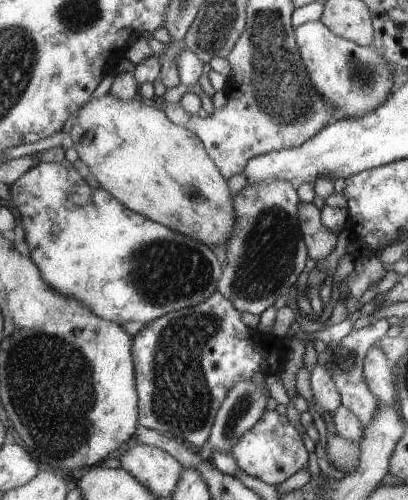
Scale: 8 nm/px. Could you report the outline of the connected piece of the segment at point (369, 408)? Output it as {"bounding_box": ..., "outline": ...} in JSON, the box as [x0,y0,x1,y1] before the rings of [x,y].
{"bounding_box":[317,319,392,426],"outline":[[[379,319],[376,323],[367,325],[359,330],[351,330],[339,342],[333,342],[329,347],[321,347],[319,350],[317,363],[329,370],[331,379],[333,379],[333,383],[335,383],[335,387],[341,397],[343,407],[351,411],[351,413],[355,413],[364,426],[369,425],[369,421],[373,421],[373,417],[377,413],[375,409],[380,403],[380,399],[377,399],[377,396],[373,395],[371,389],[367,387],[367,382],[363,375],[364,359],[371,346],[377,344],[381,337],[387,336],[387,330],[391,324],[392,321],[390,320]]]}

